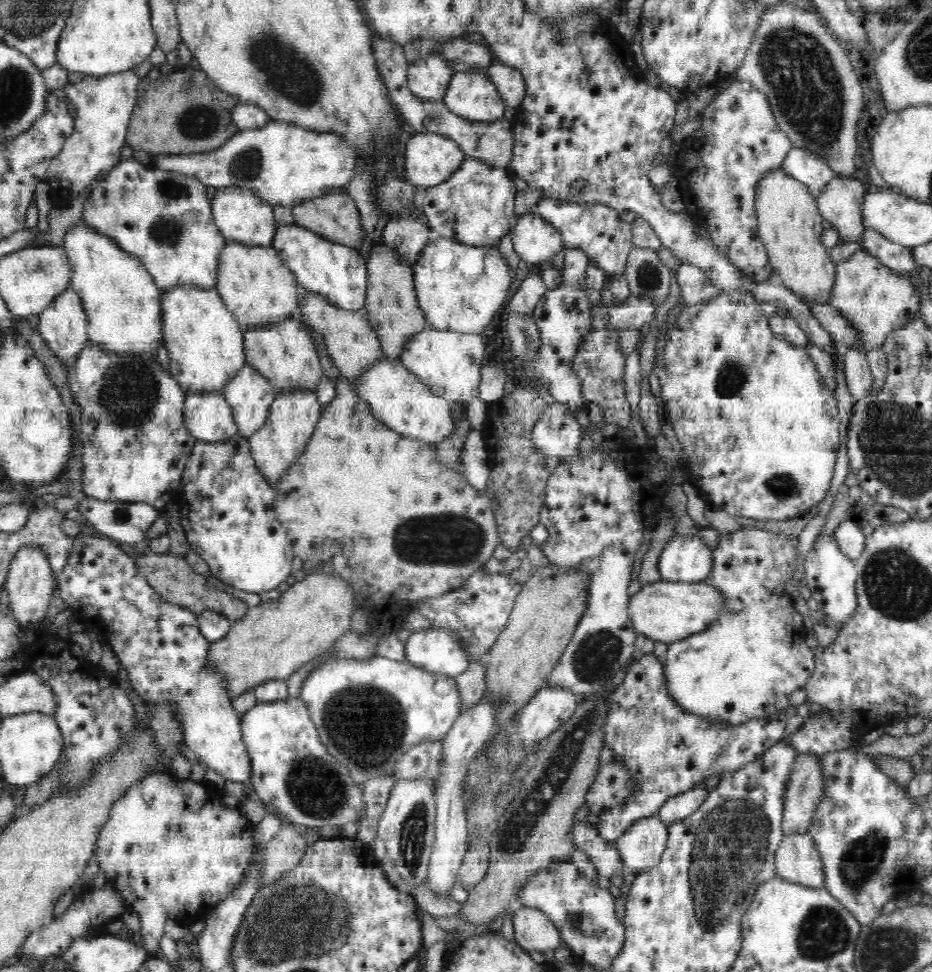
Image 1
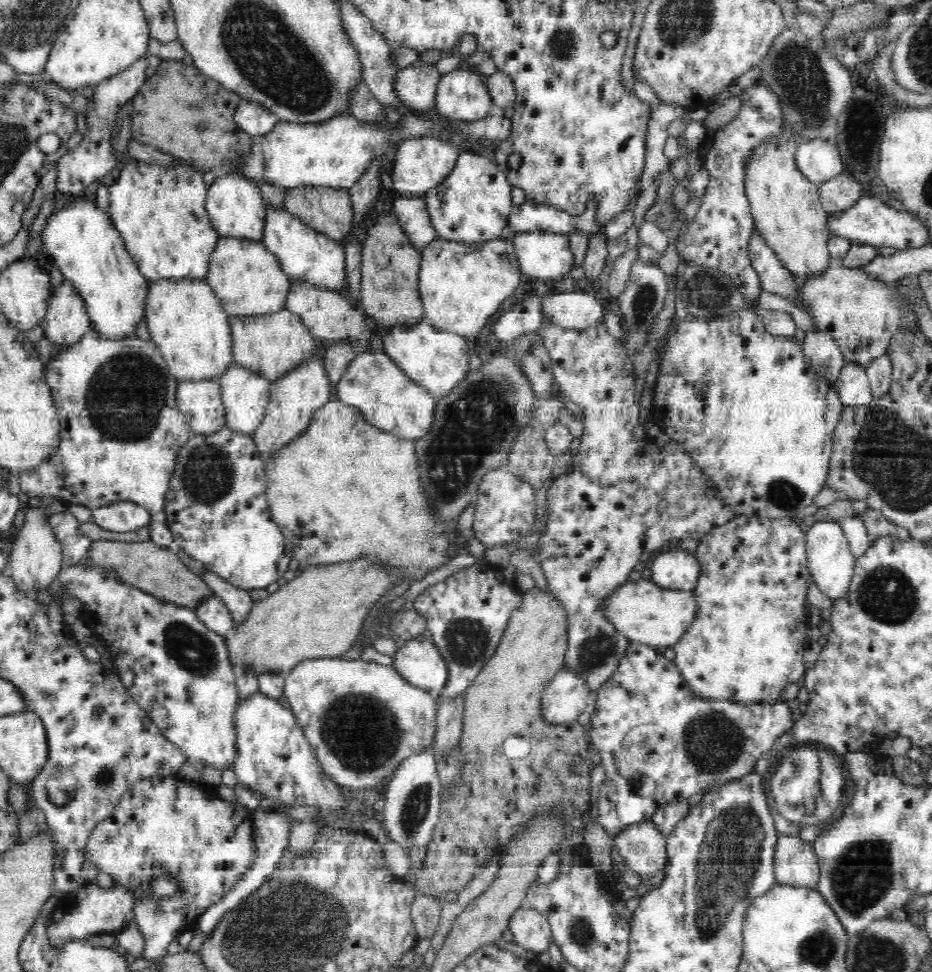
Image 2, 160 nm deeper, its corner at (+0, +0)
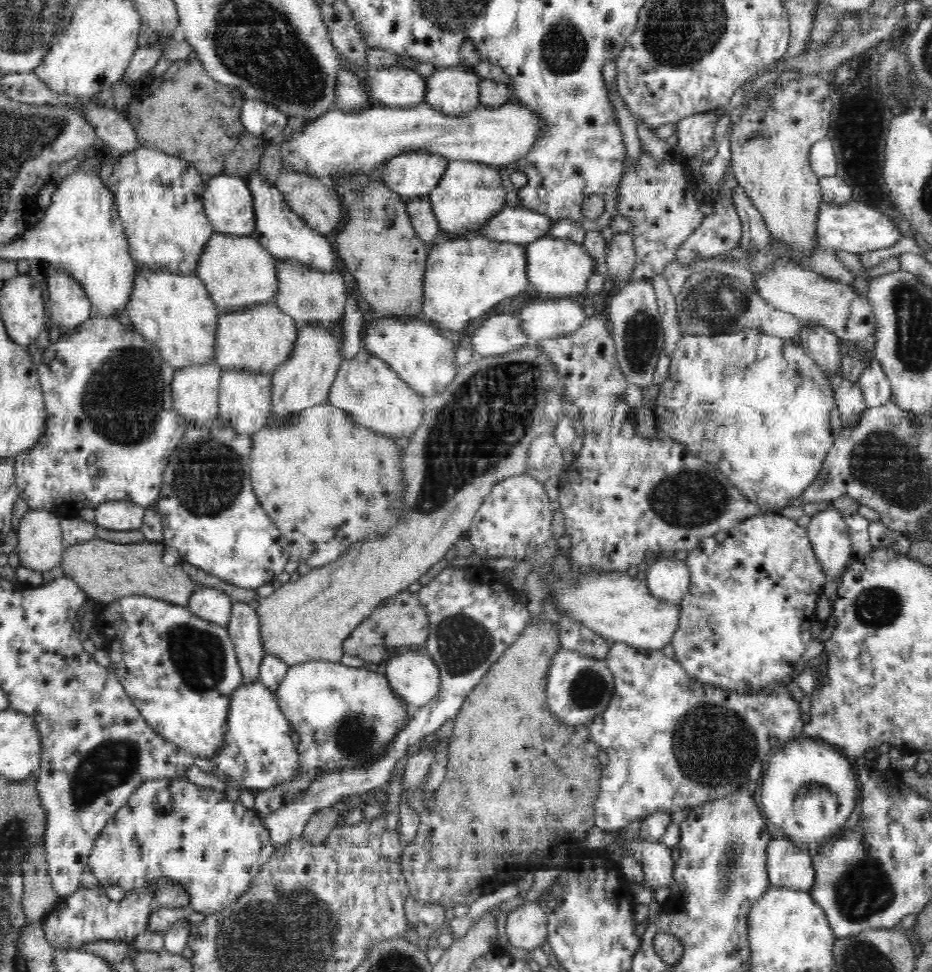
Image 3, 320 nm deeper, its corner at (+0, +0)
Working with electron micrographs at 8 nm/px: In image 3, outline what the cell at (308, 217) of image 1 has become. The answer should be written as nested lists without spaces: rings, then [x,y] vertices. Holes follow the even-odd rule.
[[[280,171],[275,185],[282,193],[283,199],[287,202],[292,212],[300,216],[304,223],[315,232],[322,235],[329,234],[336,230],[337,226],[341,227],[344,219],[343,200],[336,189],[330,189],[330,186],[321,179],[311,178],[310,175],[301,174],[300,172]]]

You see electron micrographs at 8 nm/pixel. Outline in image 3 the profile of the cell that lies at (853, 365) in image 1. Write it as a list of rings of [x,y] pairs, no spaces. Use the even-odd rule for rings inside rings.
[[[842,379],[835,382],[834,392],[842,426],[855,425],[867,408],[859,383]]]

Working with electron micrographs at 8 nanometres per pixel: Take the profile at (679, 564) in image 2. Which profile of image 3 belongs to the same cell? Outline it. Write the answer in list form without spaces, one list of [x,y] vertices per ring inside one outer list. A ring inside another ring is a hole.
[[[660,558],[645,568],[649,591],[661,600],[680,605],[690,586],[689,567],[685,561]]]

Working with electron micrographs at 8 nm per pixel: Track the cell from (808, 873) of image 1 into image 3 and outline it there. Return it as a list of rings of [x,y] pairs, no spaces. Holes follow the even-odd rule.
[[[786,836],[775,837],[767,848],[766,870],[772,885],[809,891],[815,883],[813,855]]]

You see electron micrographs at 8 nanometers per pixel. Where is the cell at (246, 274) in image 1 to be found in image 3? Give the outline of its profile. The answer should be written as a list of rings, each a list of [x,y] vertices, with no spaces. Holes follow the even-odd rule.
[[[214,233],[202,251],[195,276],[204,282],[220,313],[240,311],[274,300],[279,283],[277,262],[275,256],[250,235]]]

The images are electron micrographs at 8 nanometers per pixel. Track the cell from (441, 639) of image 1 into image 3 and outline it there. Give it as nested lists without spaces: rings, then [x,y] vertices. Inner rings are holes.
[[[418,650],[391,656],[383,665],[390,685],[409,704],[409,712],[415,712],[430,703],[441,686],[440,671],[435,661]]]

